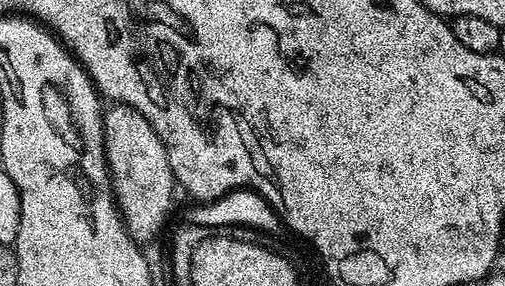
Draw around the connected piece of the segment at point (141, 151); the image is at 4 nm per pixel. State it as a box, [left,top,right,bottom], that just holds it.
[104,104,176,243]

